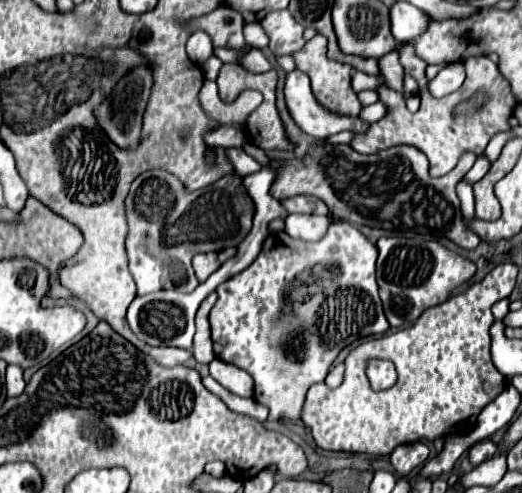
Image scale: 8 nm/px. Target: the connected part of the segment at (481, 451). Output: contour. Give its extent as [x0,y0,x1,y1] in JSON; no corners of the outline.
[469,440,497,466]

